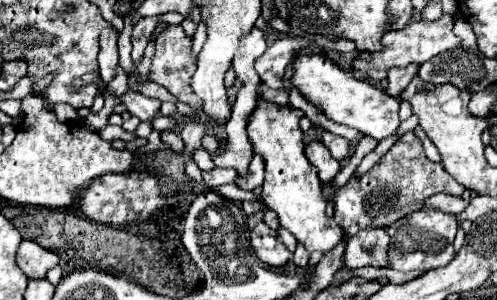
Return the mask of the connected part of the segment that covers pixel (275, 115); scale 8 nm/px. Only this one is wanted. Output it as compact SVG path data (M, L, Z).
M260 98L256 110L248 120L248 136L254 146L254 152L262 154L266 162L262 200L266 202L268 208L272 208L278 214L280 226L292 232L294 238L300 244L304 244L310 254L312 252L326 254L344 240L346 232L334 222L334 218L328 218L326 214L326 198L322 194L322 182L316 174L316 168L308 162L304 154L302 130L298 126L298 120L302 116L304 114L300 110L294 110L290 106L282 108Z

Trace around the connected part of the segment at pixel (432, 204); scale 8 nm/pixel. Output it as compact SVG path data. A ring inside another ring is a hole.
M434 194L432 198L426 198L422 204L422 210L440 210L446 214L458 214L460 210L464 210L468 202L464 202L458 196L450 196L450 194Z

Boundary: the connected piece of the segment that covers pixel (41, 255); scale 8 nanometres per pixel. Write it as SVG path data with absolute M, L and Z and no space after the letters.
M24 240L20 244L20 252L16 254L16 260L28 278L46 278L46 272L58 266L60 262L60 258L54 252L30 240Z

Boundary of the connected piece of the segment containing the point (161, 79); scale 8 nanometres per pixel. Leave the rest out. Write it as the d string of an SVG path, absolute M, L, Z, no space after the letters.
M168 26L156 38L156 54L152 58L150 78L162 84L180 102L200 110L200 98L190 88L190 78L196 70L196 58L190 56L192 40L184 34L182 26Z

